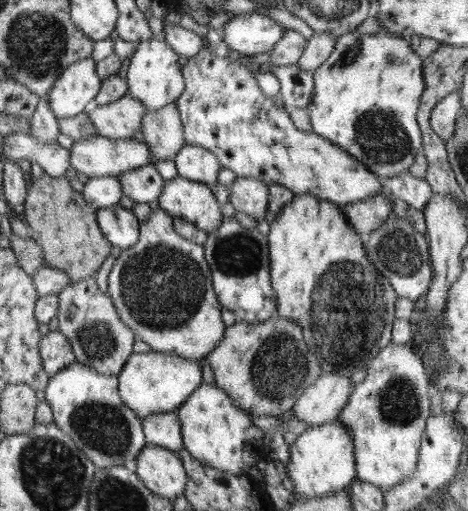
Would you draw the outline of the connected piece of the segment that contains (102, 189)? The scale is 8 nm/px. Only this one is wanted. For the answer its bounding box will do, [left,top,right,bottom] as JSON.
[82,176,122,210]

